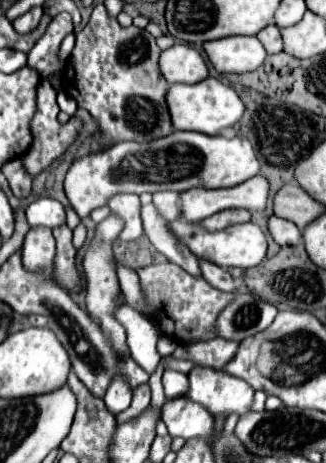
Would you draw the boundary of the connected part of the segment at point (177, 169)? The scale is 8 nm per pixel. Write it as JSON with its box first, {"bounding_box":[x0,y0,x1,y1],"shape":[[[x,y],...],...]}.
{"bounding_box":[65,131,259,219],"shape":[[[173,131],[169,137],[151,143],[125,141],[73,161],[65,177],[65,193],[78,216],[87,219],[94,209],[105,205],[115,193],[127,191],[141,195],[143,191],[187,191],[193,187],[221,189],[235,187],[257,173],[259,161],[247,139],[227,139],[221,135],[211,137],[197,131]]]}

